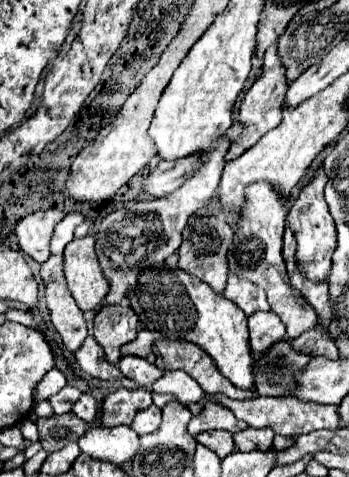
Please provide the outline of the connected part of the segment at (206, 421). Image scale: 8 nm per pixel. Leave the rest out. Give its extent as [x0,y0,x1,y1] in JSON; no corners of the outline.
[189,404,247,436]

